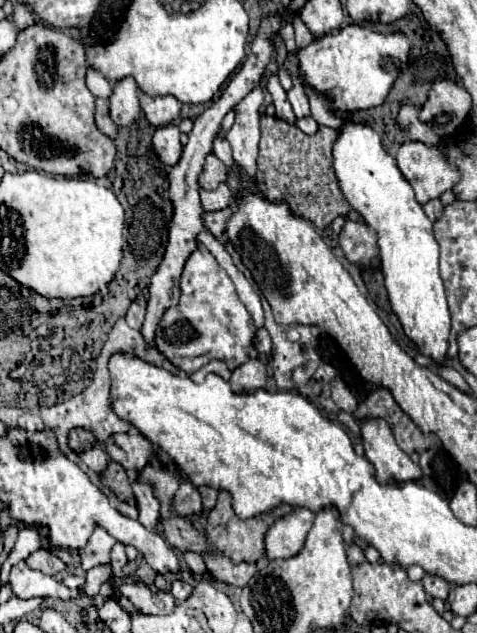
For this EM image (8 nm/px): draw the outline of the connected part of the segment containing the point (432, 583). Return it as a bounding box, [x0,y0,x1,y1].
[421,575,451,601]

